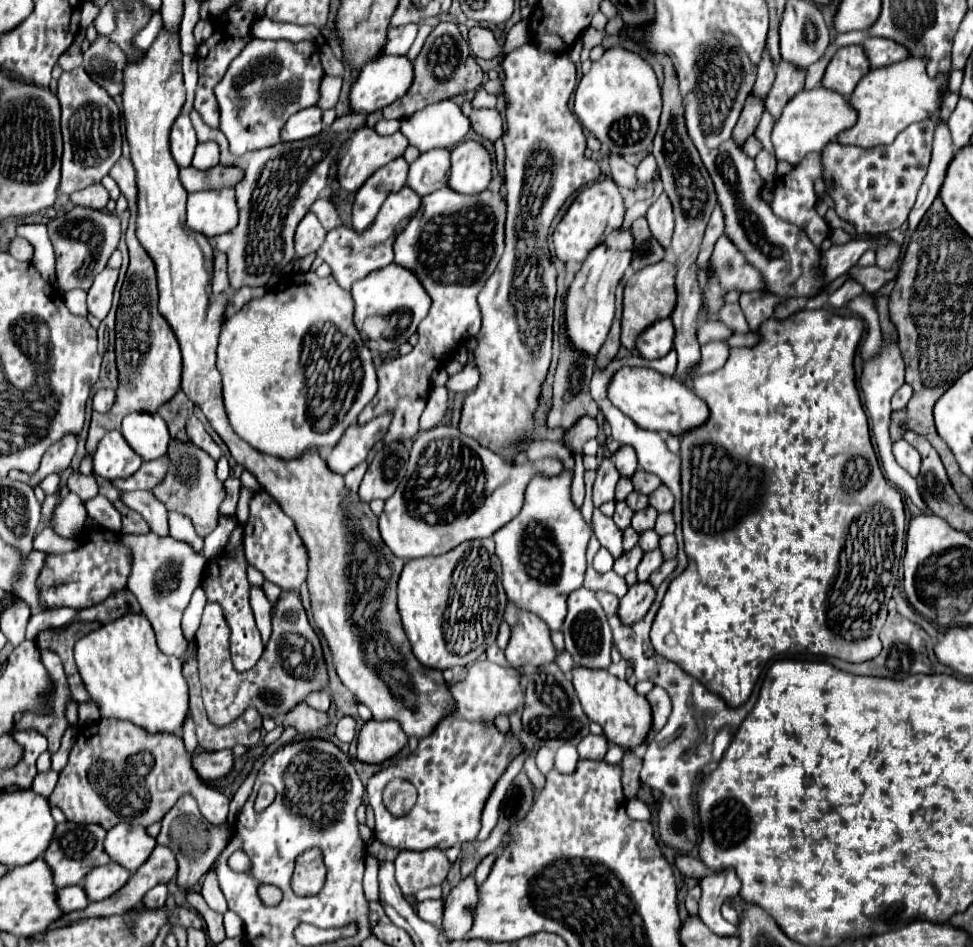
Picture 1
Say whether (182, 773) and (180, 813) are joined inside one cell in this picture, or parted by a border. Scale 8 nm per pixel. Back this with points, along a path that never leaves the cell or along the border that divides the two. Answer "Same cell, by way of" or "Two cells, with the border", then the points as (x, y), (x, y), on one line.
Two cells, with the border (161, 822), (164, 815), (176, 804), (176, 801), (182, 795), (190, 794), (196, 798), (200, 813), (205, 817), (205, 820), (218, 825)

